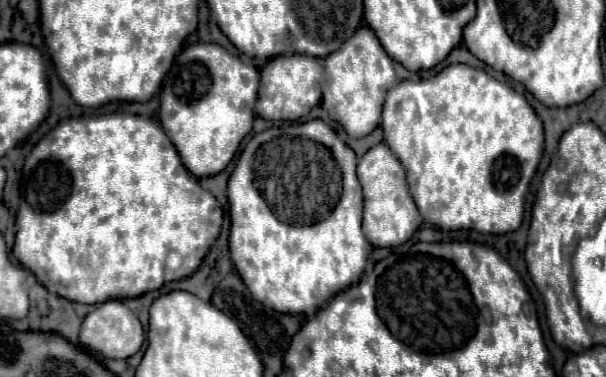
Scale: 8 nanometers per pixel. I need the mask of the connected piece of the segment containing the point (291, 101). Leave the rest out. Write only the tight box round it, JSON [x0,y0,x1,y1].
[255,55,323,121]

